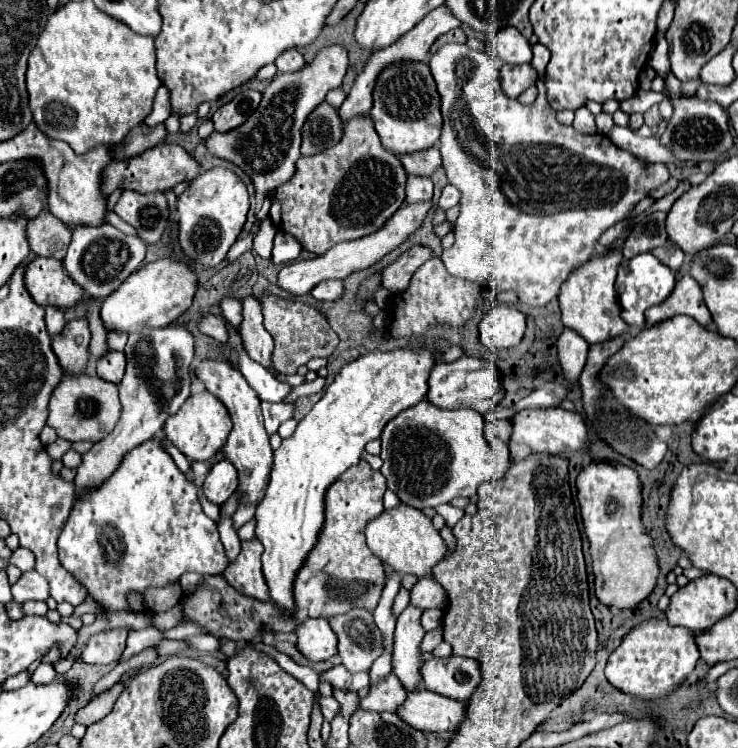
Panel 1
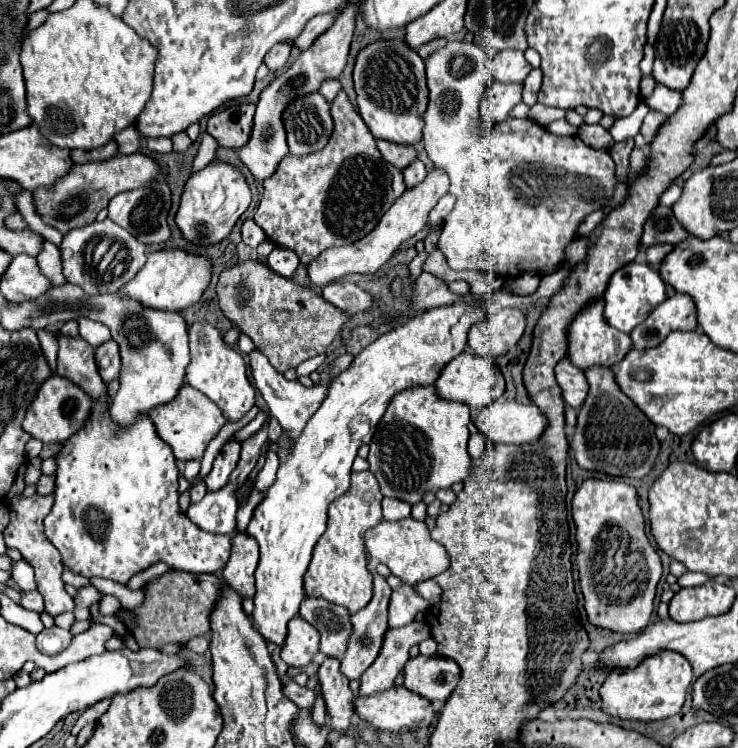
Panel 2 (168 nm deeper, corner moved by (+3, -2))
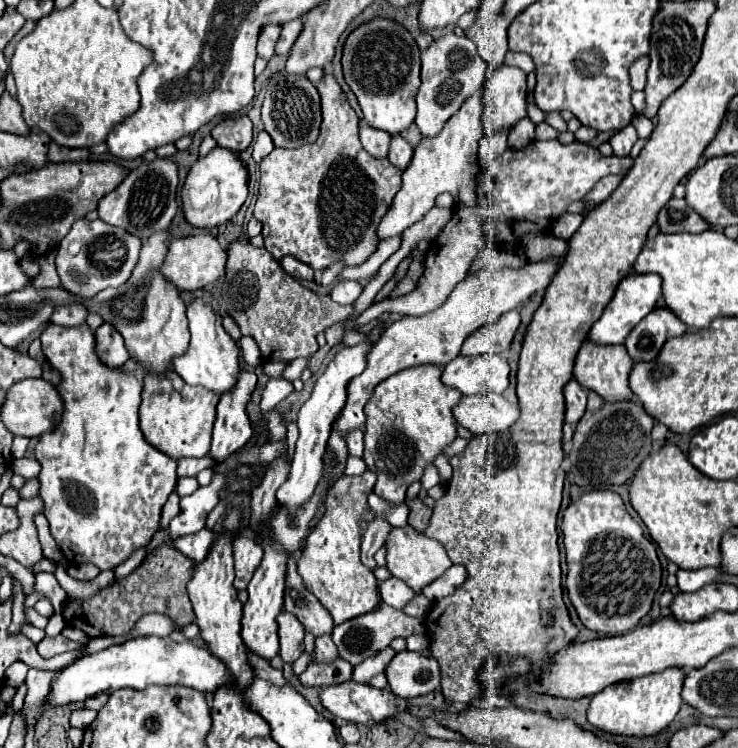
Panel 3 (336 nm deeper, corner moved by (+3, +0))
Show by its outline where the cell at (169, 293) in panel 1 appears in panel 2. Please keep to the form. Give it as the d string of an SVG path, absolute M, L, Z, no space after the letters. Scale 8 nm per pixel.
M162 249L148 255L146 265L122 287L118 293L142 303L146 309L156 311L184 311L192 307L210 283L212 267L206 257L186 253L182 249Z

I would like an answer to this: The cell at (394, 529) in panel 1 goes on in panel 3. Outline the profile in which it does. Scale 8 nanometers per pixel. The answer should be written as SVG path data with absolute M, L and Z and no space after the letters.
M410 525L404 527L404 529L392 529L388 539L386 539L386 543L388 543L388 553L386 553L386 567L388 567L388 571L394 577L402 579L416 593L422 593L422 589L426 585L436 581L436 577L442 575L452 565L452 561L446 555L446 549L438 541L426 537L424 533L416 531Z

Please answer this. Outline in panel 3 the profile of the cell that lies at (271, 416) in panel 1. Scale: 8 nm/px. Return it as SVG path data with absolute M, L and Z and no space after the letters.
M214 475L212 483L208 487L200 487L188 497L180 499L180 513L170 521L168 537L174 541L174 537L184 537L200 531L204 527L206 515L218 505L220 491L226 487L224 475Z

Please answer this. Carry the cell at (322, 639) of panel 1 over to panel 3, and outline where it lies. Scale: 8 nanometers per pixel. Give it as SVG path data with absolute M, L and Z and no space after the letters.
M282 611L278 615L278 639L280 639L280 657L286 663L294 663L304 651L304 627L292 615Z

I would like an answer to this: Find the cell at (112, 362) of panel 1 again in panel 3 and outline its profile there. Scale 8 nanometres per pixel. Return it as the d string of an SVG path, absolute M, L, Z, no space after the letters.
M102 323L96 329L96 353L110 367L122 367L130 357L122 335L110 323Z

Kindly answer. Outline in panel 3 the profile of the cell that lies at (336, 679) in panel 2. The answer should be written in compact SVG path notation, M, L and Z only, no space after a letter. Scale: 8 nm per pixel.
M330 635L316 637L314 659L316 659L316 661L322 661L322 663L328 663L328 661L334 661L336 657L338 657L338 651L336 651L336 645L334 645L334 641L330 639Z

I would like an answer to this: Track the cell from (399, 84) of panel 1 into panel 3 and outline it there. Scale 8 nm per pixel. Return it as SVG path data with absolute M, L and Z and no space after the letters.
M376 17L350 31L344 43L342 71L370 127L394 135L414 123L414 99L420 87L420 51L414 37L402 25Z

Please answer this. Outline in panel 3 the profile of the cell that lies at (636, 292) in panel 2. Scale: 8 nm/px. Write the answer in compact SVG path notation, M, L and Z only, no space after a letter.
M638 273L626 275L620 281L612 301L606 305L602 317L592 325L592 329L588 333L588 341L596 343L596 345L624 343L626 335L656 307L658 299L660 299L660 291L662 291L662 281L658 275L638 275Z

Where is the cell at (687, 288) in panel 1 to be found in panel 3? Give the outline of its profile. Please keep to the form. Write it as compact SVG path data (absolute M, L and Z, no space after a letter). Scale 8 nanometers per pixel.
M666 307L650 311L626 337L624 347L630 353L632 361L654 361L652 351L660 351L670 337L686 333L686 325L674 317Z

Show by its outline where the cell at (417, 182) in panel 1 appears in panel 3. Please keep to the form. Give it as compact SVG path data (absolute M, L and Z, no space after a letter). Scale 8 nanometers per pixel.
M392 135L390 149L388 149L390 163L400 167L400 169L406 169L408 163L410 163L410 157L412 157L412 147L404 141L404 137L402 135Z

